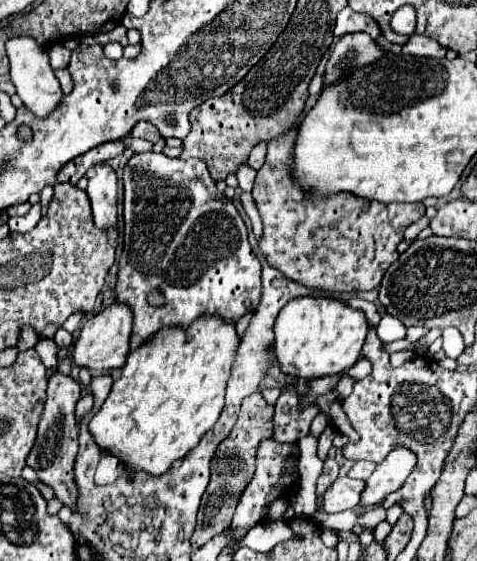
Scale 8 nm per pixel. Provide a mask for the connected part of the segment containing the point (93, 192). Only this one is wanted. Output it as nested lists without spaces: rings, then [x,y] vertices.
[[[99,163],[93,167],[87,185],[87,195],[91,201],[95,227],[117,227],[117,175],[107,163]]]

